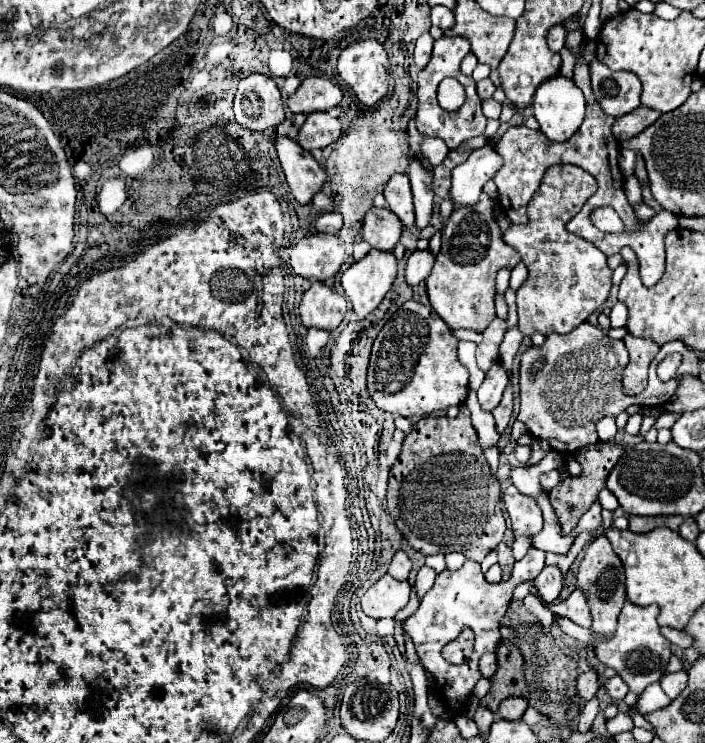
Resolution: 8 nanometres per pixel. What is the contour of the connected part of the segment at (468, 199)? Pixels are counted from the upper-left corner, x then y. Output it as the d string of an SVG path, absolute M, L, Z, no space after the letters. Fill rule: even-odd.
M493 142L473 150L469 158L453 168L453 184L451 198L457 206L467 206L477 202L481 188L487 180L491 180L497 170L503 166L503 158L495 152Z

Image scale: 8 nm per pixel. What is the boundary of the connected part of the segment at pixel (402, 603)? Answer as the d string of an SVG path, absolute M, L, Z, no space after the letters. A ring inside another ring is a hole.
M385 574L379 578L361 598L361 608L371 618L393 618L401 608L407 606L411 596L411 584L399 582Z

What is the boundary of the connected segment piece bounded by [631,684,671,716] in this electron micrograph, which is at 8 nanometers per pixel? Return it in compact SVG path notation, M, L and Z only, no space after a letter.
M651 684L643 694L641 698L637 700L635 704L635 710L631 710L631 714L649 714L649 712L655 712L655 710L661 710L665 706L671 704L671 698L661 690L659 684Z

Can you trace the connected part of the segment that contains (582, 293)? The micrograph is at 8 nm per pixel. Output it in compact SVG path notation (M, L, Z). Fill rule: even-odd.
M551 166L543 180L541 186L537 188L537 192L533 194L531 202L527 204L527 214L529 214L529 222L527 224L511 224L503 238L505 242L509 242L509 246L513 246L519 254L521 260L527 264L529 268L529 276L527 280L521 284L521 288L517 290L517 312L519 312L519 330L525 336L531 336L535 332L541 332L543 336L547 334L569 334L573 328L577 328L579 324L583 324L589 314L593 314L597 308L601 308L601 304L607 300L609 290L611 290L611 270L615 270L617 266L623 264L621 254L609 256L609 266L607 266L607 256L595 248L591 242L581 240L579 236L573 236L567 232L567 220L571 220L587 202L587 198L595 192L595 182L593 176L589 176L589 172L575 168L575 166Z

